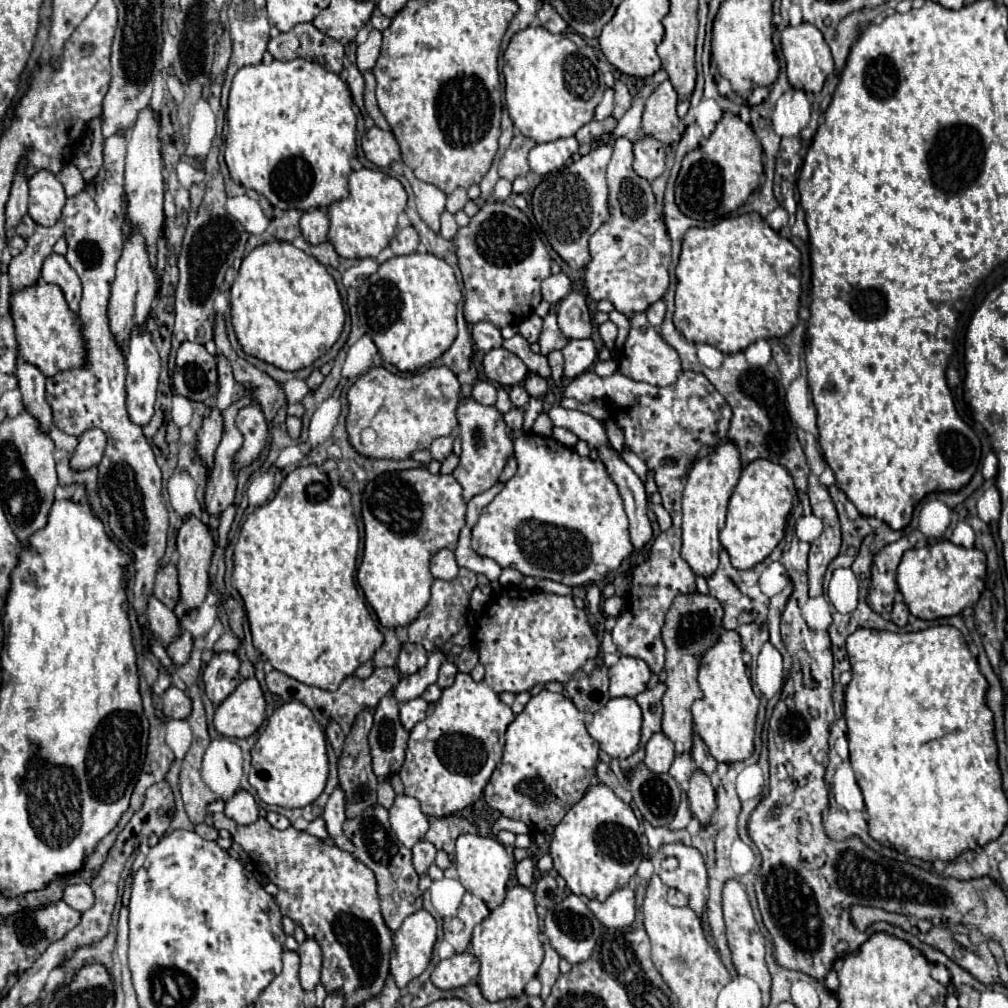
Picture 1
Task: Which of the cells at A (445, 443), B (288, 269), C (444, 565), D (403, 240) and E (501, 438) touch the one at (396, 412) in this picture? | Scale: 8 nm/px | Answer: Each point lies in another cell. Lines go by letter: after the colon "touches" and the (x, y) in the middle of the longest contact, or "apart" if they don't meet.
A: touches (439, 436)
B: apart
C: apart
D: apart
E: touches (456, 415)

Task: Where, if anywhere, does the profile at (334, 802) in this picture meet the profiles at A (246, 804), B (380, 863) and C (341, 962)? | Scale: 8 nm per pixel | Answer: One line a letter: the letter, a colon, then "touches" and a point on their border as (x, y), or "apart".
A: apart
B: touches (347, 836)
C: touches (344, 849)

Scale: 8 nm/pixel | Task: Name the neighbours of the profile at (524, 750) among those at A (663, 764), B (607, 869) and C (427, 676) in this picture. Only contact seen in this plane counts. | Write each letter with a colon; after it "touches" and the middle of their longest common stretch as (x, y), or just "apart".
A: apart
B: touches (570, 808)
C: apart

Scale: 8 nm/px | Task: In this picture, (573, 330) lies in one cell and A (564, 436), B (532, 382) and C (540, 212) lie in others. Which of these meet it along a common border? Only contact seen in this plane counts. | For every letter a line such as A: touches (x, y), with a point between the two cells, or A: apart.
A: apart
B: apart
C: apart

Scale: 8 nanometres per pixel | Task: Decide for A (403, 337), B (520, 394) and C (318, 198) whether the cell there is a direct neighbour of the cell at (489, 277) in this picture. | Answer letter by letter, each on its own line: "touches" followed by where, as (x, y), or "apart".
A: touches (462, 293)
B: apart
C: apart

